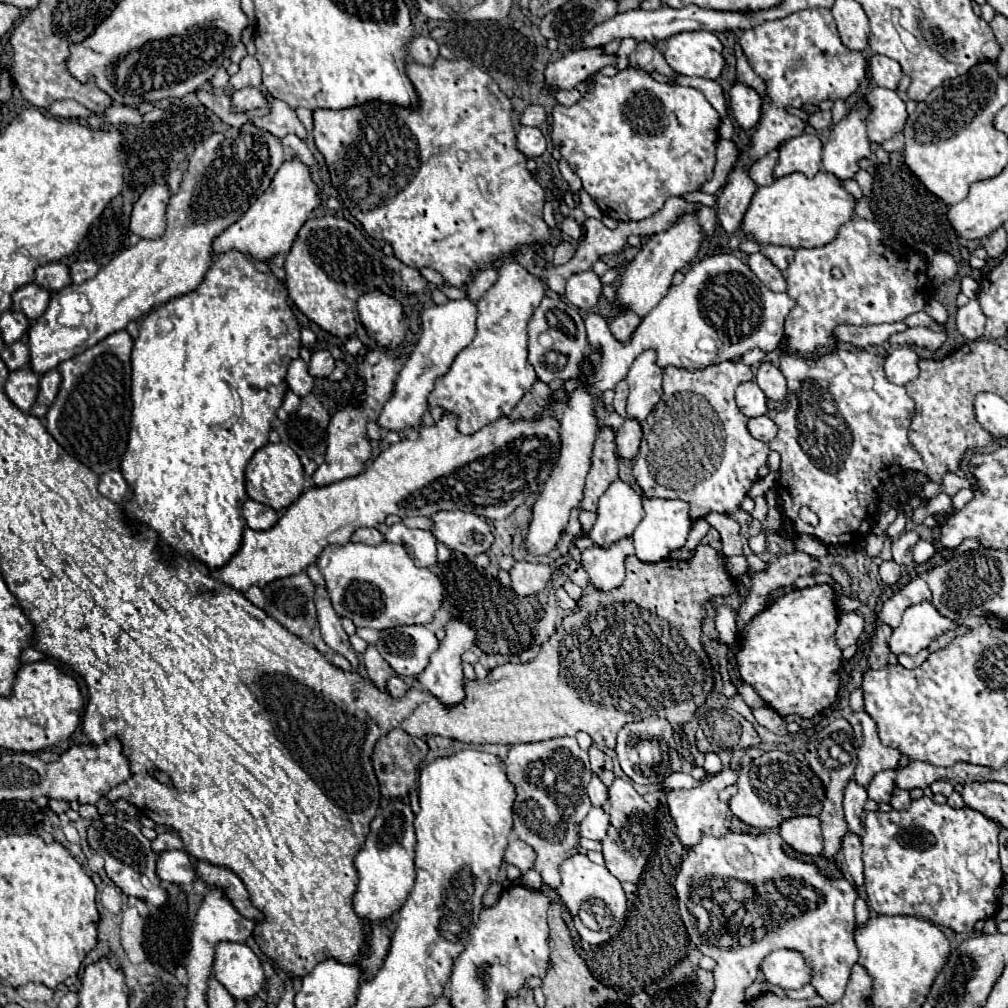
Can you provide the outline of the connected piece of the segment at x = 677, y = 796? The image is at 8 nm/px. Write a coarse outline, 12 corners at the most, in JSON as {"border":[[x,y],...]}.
{"border":[[728,767],[696,789],[666,795],[674,833],[690,851],[724,837],[732,819],[716,795],[736,783]]}

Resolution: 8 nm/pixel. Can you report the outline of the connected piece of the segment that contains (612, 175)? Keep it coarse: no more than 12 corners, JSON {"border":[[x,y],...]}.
{"border":[[642,69],[552,111],[600,211],[642,221],[712,177],[720,115]]}

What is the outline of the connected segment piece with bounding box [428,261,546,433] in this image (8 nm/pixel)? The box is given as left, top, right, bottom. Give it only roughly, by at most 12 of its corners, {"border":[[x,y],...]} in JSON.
{"border":[[520,263],[498,267],[478,331],[430,407],[476,433],[538,381],[526,325],[544,295]]}

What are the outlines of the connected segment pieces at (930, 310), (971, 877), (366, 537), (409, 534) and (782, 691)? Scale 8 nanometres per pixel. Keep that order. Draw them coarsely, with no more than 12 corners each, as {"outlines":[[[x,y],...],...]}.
{"outlines":[[[928,299],[924,311],[938,323],[948,321],[948,311],[936,299]],[[928,797],[870,811],[868,907],[958,933],[998,913],[998,833]],[[358,529],[352,541],[380,545],[384,541],[378,529]],[[394,523],[384,537],[406,545],[422,567],[436,565],[436,537],[430,531]],[[832,587],[792,589],[738,635],[736,663],[780,715],[836,701]]]}

